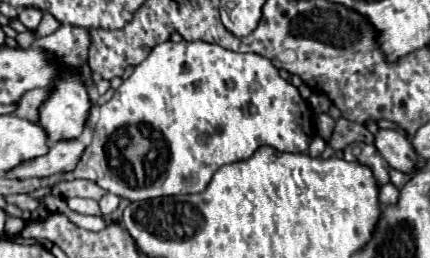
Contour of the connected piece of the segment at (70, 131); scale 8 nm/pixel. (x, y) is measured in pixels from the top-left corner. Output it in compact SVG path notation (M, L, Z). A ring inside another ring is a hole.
M66 75L40 107L40 125L50 139L76 139L88 119L90 97L78 75Z

